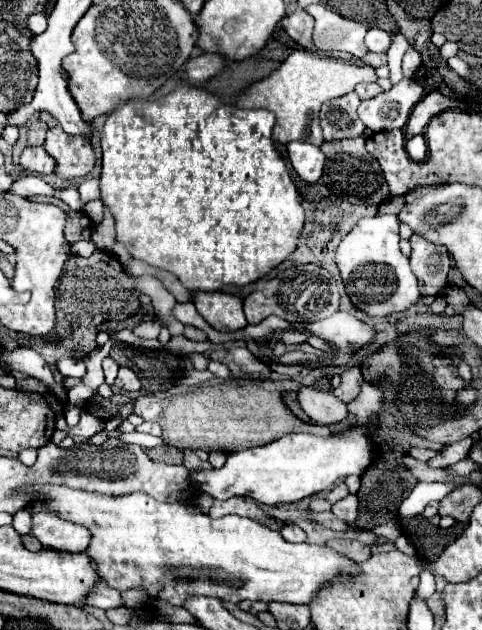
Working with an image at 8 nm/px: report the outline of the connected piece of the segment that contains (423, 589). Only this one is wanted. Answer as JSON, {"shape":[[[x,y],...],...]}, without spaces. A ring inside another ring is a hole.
{"shape":[[[426,569],[420,573],[420,585],[416,589],[420,597],[430,597],[434,593],[434,575],[430,575]]]}

